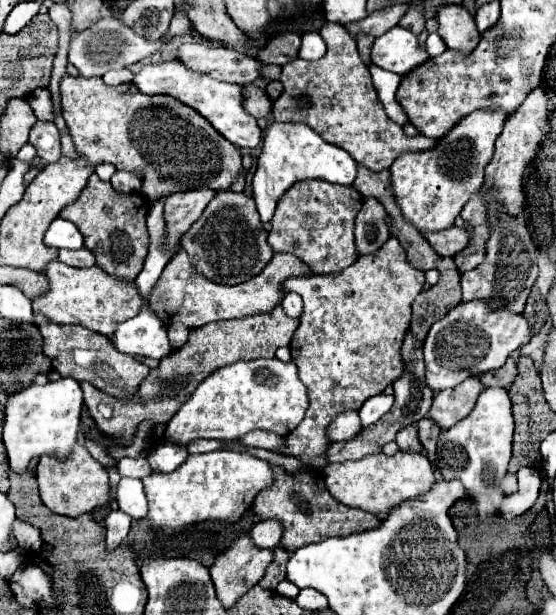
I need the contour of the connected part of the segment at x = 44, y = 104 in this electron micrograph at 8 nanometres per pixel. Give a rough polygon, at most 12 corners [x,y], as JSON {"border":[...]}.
{"border":[[49,89],[33,91],[29,105],[39,121],[55,121]]}

